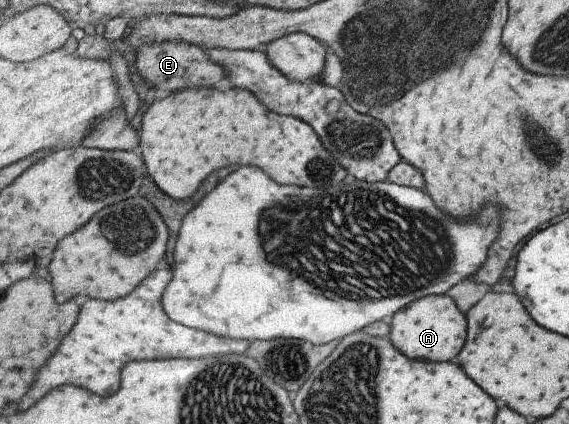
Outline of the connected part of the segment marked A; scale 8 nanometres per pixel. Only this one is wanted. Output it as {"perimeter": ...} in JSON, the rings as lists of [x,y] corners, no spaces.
{"perimeter":[[[430,295],[420,301],[414,301],[400,313],[396,313],[396,317],[392,321],[392,329],[390,329],[390,337],[396,345],[396,349],[400,349],[402,353],[412,359],[418,361],[424,359],[424,361],[432,361],[432,363],[434,363],[434,359],[436,361],[454,359],[462,351],[462,347],[466,343],[466,335],[468,335],[466,314],[458,309],[454,299],[448,295]]]}

